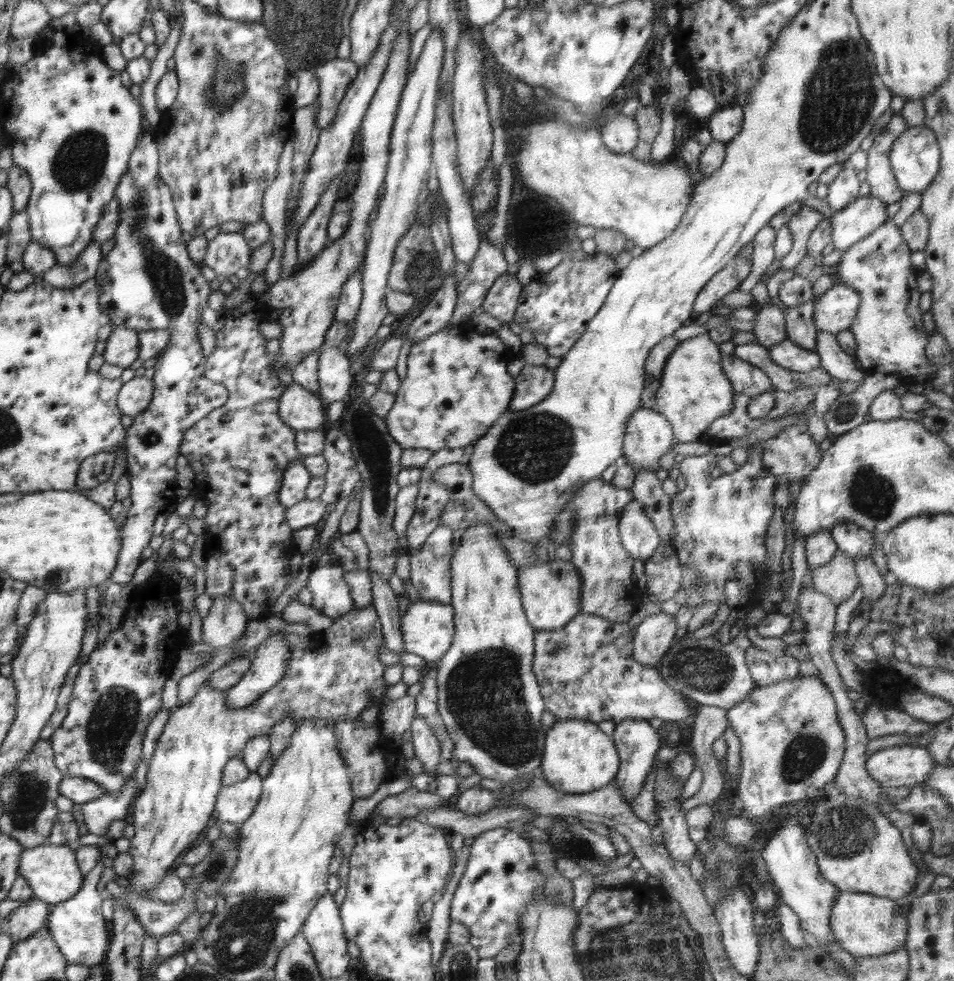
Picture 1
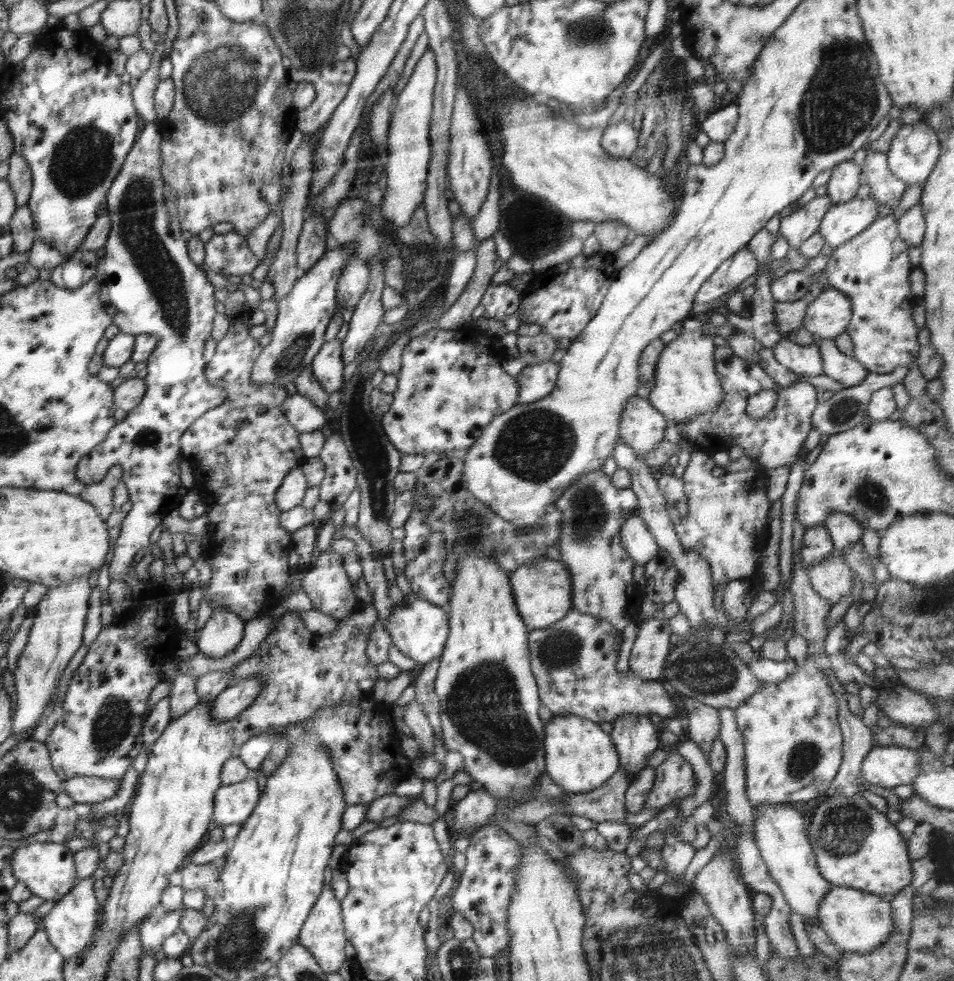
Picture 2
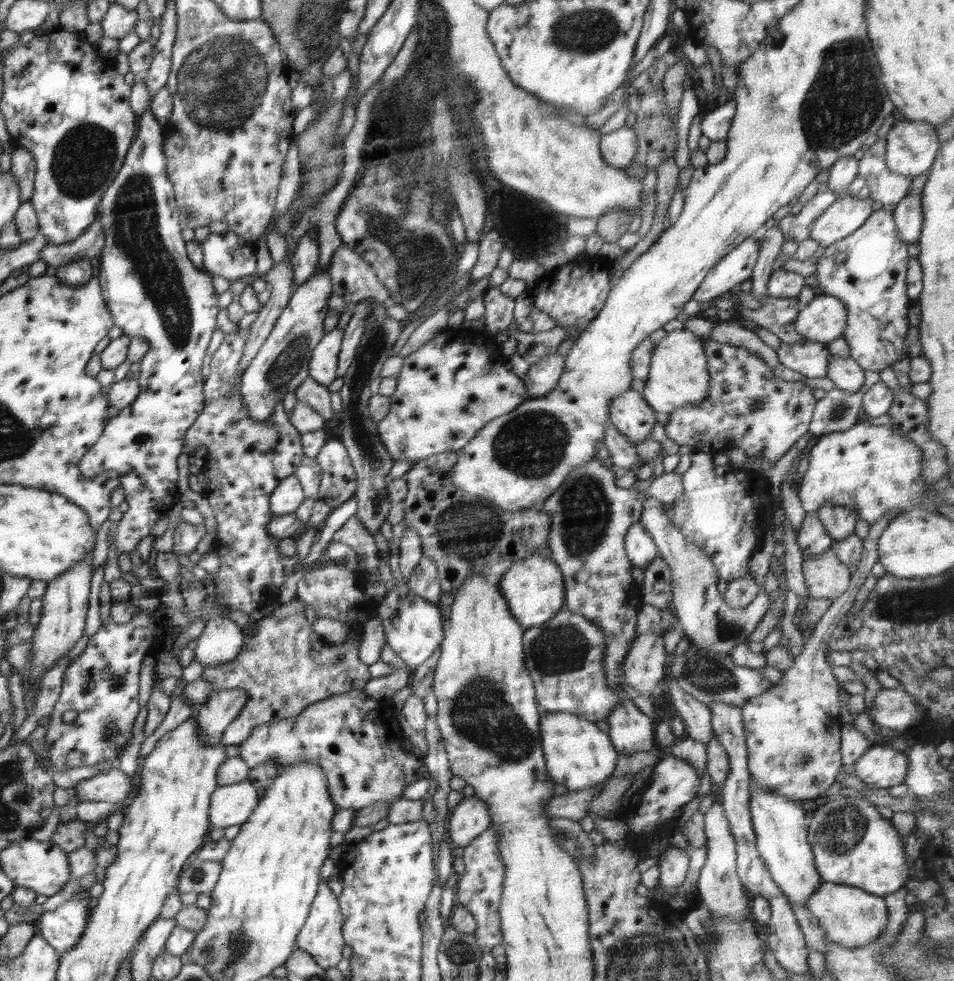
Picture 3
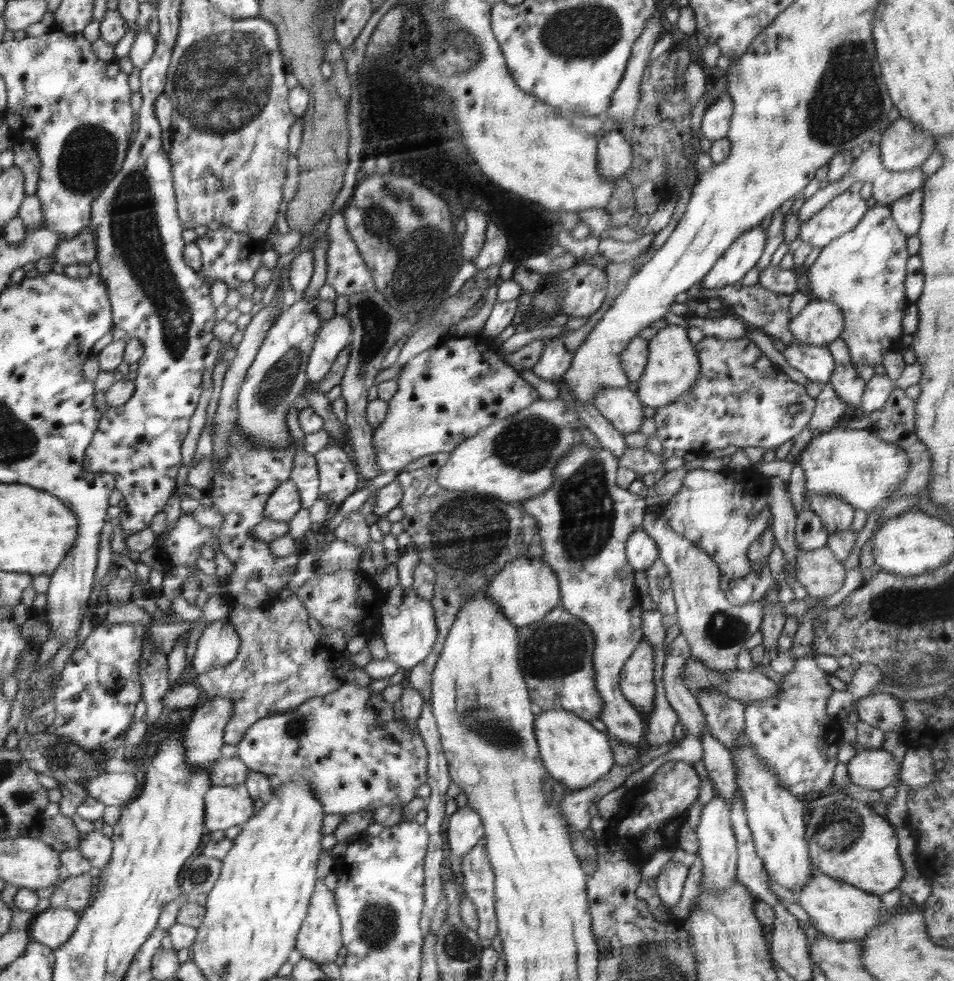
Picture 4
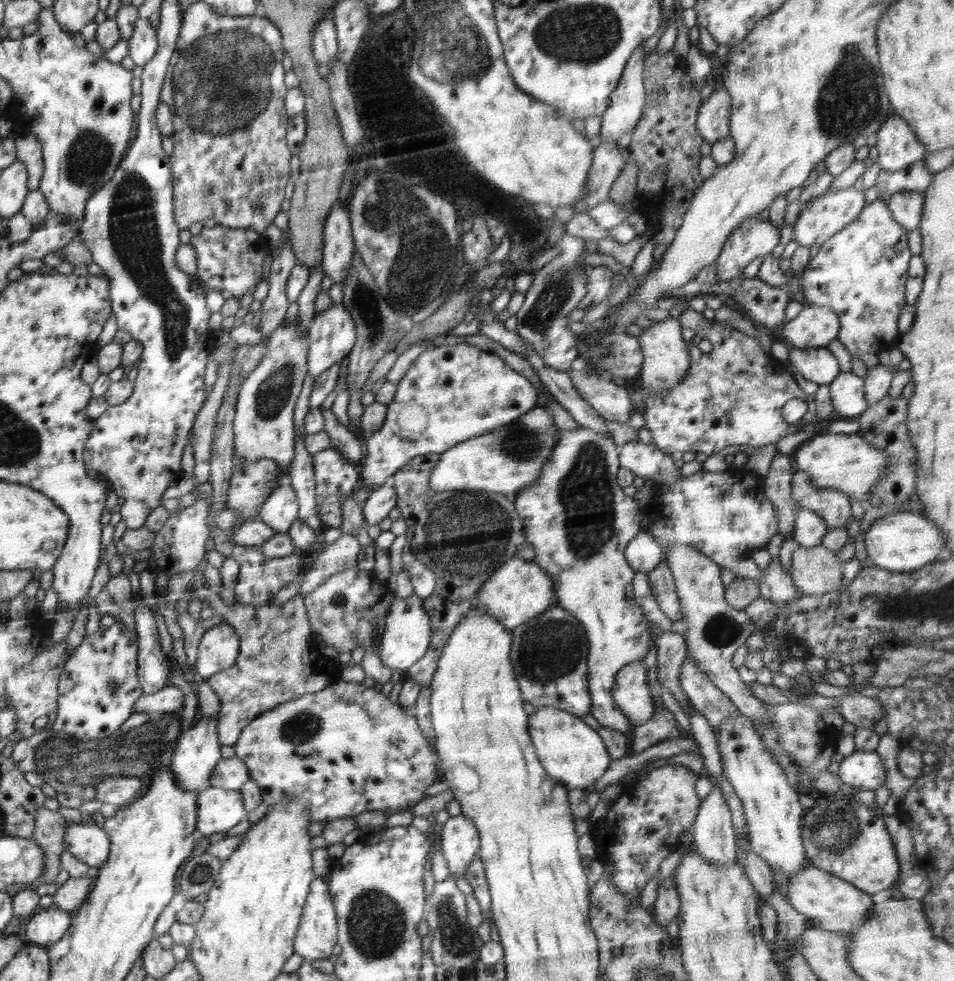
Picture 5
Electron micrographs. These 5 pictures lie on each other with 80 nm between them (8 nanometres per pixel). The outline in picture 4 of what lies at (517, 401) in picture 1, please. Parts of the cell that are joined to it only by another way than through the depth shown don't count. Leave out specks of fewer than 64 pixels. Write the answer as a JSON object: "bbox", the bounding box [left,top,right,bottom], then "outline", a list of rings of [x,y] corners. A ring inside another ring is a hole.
{"bbox":[531,339,572,382],"outline":[[[550,339],[540,360],[531,368],[531,372],[546,382],[548,380],[554,382],[554,380],[562,378],[571,365],[570,363],[572,363],[572,353],[566,350],[562,339]]]}

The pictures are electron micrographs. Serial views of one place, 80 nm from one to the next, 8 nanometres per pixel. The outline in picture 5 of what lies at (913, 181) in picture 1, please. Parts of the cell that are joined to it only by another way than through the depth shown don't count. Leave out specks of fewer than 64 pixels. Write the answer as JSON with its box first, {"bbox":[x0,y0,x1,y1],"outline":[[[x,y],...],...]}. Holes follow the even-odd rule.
{"bbox":[876,113,927,172],"outline":[[[892,113],[876,132],[877,162],[882,169],[894,172],[925,158],[927,150],[910,130],[908,123]]]}

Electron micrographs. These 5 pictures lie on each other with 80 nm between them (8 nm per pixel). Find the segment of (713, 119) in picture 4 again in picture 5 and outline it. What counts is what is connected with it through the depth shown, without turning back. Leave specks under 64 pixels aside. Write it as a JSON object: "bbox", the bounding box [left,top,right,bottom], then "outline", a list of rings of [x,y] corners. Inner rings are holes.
{"bbox":[695,87,730,144],"outline":[[[723,87],[716,89],[698,109],[695,122],[698,134],[710,144],[728,137],[730,115],[730,93]]]}

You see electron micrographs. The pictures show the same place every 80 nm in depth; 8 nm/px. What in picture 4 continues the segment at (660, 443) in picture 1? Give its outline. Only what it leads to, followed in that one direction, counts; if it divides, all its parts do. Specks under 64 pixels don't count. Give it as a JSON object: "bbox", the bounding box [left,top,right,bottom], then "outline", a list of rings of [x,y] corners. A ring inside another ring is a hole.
{"bbox":[593,386,646,434],"outline":[[[627,386],[604,387],[593,396],[593,405],[599,413],[624,434],[639,431],[642,421],[646,418],[642,413],[640,401],[637,394]]]}

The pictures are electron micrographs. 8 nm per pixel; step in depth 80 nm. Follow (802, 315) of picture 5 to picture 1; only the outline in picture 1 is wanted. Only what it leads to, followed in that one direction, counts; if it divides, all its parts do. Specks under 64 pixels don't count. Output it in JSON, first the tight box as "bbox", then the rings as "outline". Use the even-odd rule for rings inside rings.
{"bbox":[813,284,860,335],"outline":[[[846,284],[835,285],[819,296],[813,314],[814,326],[817,330],[837,335],[849,328],[859,306],[860,297],[856,289]]]}

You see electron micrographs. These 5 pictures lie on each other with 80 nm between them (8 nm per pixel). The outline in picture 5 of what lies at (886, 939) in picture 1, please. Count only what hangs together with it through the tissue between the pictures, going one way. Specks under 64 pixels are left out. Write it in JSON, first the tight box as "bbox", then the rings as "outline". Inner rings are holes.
{"bbox":[785,863,874,936],"outline":[[[806,863],[797,875],[790,877],[785,887],[787,900],[803,914],[814,927],[820,927],[827,931],[846,933],[850,936],[867,919],[870,907],[874,904],[870,894],[862,892],[853,884]]]}

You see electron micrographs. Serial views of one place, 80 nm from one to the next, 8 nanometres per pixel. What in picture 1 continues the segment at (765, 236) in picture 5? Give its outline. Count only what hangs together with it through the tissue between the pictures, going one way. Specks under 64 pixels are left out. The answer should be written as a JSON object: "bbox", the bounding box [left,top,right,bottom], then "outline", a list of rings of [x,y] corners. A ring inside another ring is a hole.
{"bbox":[693,258,751,314],"outline":[[[734,258],[724,265],[696,297],[693,304],[694,314],[701,314],[711,310],[711,307],[721,298],[732,295],[751,272],[751,261],[744,258]]]}

